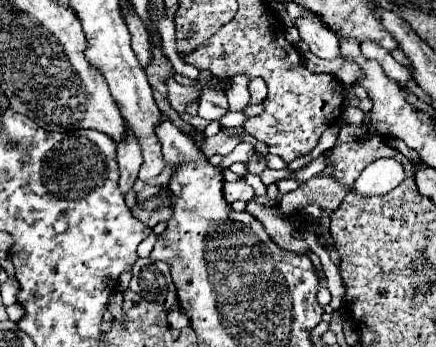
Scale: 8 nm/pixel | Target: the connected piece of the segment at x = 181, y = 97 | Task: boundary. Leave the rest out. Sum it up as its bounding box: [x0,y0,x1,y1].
[167,78,199,114]

